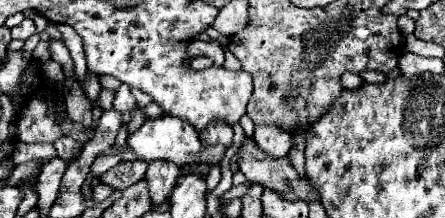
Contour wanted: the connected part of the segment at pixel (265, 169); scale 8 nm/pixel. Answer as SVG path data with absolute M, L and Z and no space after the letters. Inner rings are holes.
M246 138L238 150L238 168L246 174L246 180L272 188L290 200L318 198L312 186L308 186L292 168L288 158L272 158L256 146L252 138Z

